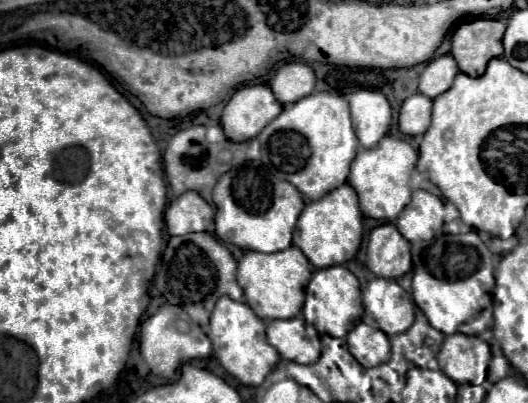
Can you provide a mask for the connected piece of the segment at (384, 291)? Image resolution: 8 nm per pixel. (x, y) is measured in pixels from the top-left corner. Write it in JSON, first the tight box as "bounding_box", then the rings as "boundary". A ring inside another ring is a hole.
{"bounding_box":[361,278,415,336],"boundary":[[[373,278],[362,289],[364,316],[361,322],[383,330],[387,336],[405,332],[415,320],[415,304],[395,280]]]}

